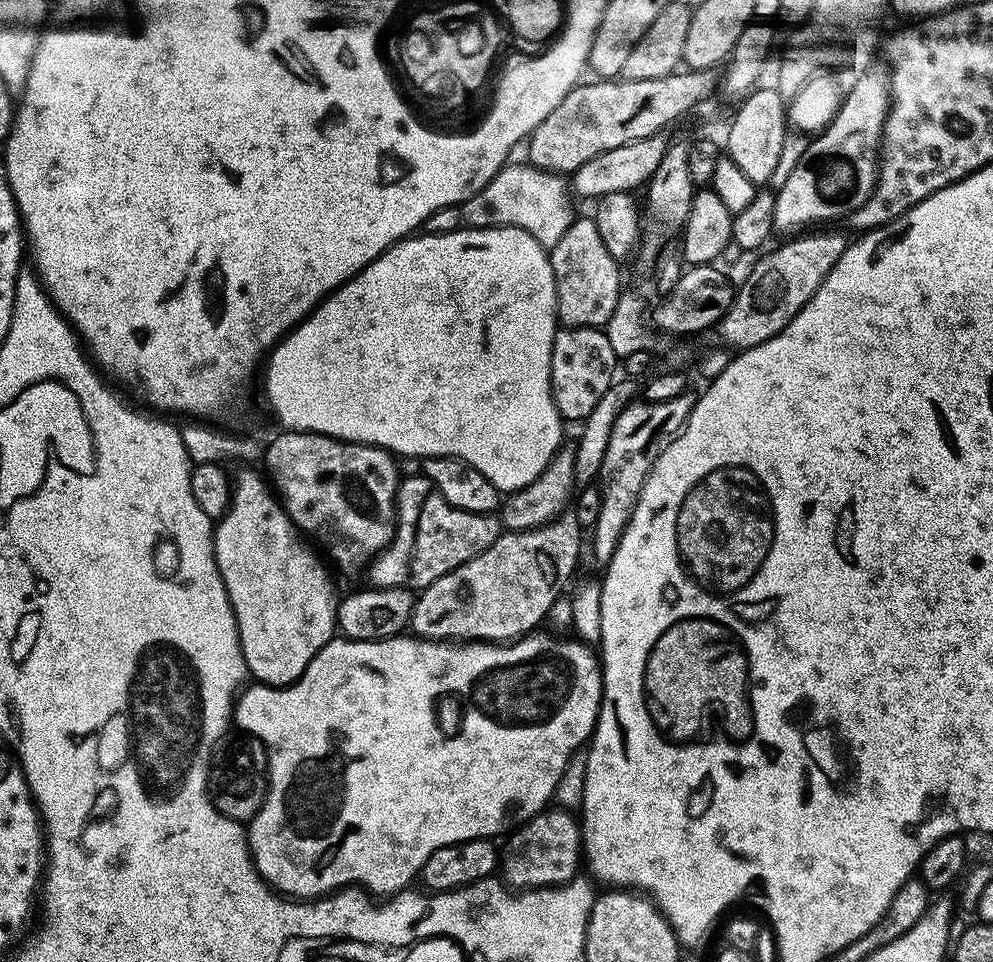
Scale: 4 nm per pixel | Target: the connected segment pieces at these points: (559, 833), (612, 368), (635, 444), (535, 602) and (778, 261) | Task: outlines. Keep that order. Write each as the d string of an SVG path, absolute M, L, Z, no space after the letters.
M549 807L519 825L507 837L498 856L502 879L513 890L555 888L577 879L576 867L582 864L582 837L579 819L569 809Z
M557 327L550 354L550 382L556 408L565 421L583 422L614 383L616 370L618 372L618 357L604 330Z
M672 400L666 403L633 402L618 414L618 422L614 422L610 430L610 446L606 446L606 458L602 458L598 477L601 509L596 524L590 529L592 556L600 566L606 566L612 561L614 550L642 494L644 479L650 474L654 462L664 453L668 443L684 427L688 414L686 410L672 408Z
M561 514L556 519L551 520L549 524L544 524L540 528L531 528L528 532L505 531L480 556L470 558L470 562L466 562L462 566L458 566L454 570L442 574L442 578L438 578L429 588L425 588L419 593L418 599L412 605L411 631L417 637L432 640L432 634L434 634L434 628L432 626L436 626L436 640L438 640L438 626L444 624L450 632L472 634L472 642L515 642L529 635L533 630L539 629L536 627L543 622L544 615L555 606L556 595L560 592L560 583L575 570L576 563L580 560L580 535L582 535L582 529L579 522L576 521L575 515L572 514Z
M814 230L810 236L800 234L785 239L788 241L778 245L773 252L763 253L765 256L749 270L744 285L735 289L732 309L720 320L718 332L724 335L726 343L737 344L737 349L743 350L766 342L780 331L783 320L793 320L806 302L810 302L818 286L822 286L826 274L830 274L850 243L849 237L840 232L824 231L828 230Z

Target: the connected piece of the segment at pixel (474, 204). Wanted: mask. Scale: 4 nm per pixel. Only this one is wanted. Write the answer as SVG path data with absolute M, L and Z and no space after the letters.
M527 162L509 163L500 169L478 194L464 201L462 220L469 228L521 228L529 232L545 250L550 250L571 226L573 193L563 175L544 172Z

